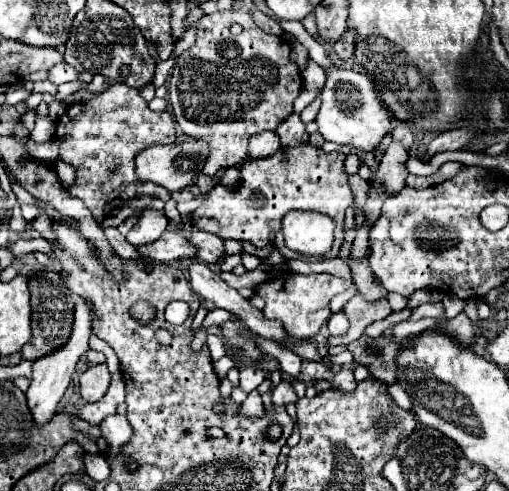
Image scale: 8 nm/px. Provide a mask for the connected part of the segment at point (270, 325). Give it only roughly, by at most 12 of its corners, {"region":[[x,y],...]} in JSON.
{"region":[[191,262],[193,292],[235,314],[265,340],[285,342],[281,322],[265,320],[203,262]]}

